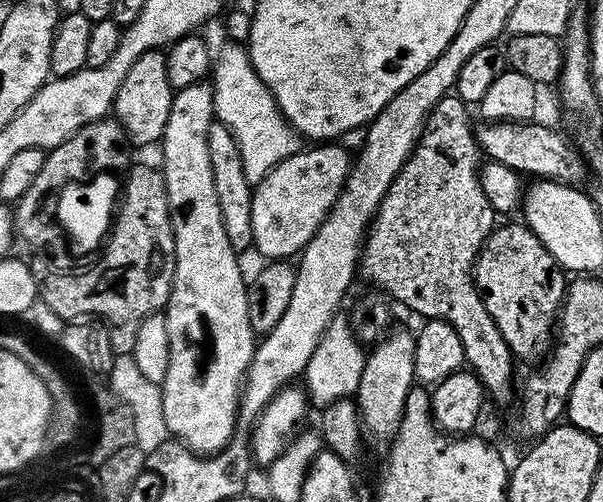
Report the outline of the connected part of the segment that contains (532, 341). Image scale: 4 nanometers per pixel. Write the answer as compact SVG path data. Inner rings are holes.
M500 224L491 230L487 242L479 248L473 276L475 286L483 297L485 311L493 315L493 323L497 323L501 335L505 335L512 354L520 360L542 358L552 340L569 277L553 259L553 255L549 255L541 239L537 239L537 235L533 235L526 224L518 224Z

